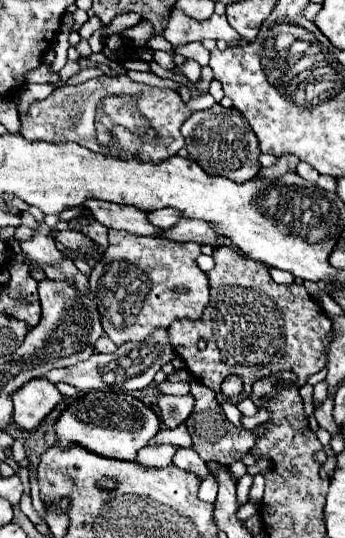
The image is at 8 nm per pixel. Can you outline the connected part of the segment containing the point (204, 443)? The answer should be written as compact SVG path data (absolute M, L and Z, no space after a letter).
M192 381L190 383L190 393L194 395L196 399L196 405L194 405L194 411L190 413L190 417L186 419L186 427L192 435L192 449L204 459L204 461L218 461L218 463L224 463L224 465L230 465L234 461L238 461L244 453L248 453L248 449L254 447L254 441L256 441L256 435L262 431L262 425L258 425L254 431L246 431L246 429L238 429L234 427L224 411L220 409L216 397L214 397L214 391L206 389L206 385L198 383L198 381Z

